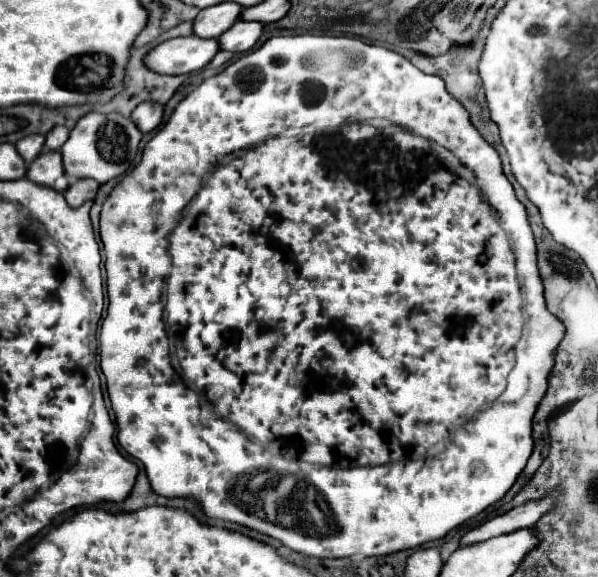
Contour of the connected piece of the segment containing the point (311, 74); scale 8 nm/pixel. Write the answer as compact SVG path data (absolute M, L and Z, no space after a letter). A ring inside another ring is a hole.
M298 34L268 38L258 50L204 80L178 104L168 124L146 144L138 166L114 186L104 202L100 238L106 254L104 266L108 272L109 298L108 314L100 328L100 368L106 376L112 410L116 414L116 438L130 456L144 464L146 476L160 496L194 496L210 518L248 526L306 556L348 558L362 554L368 558L394 554L444 538L450 530L504 498L524 470L534 444L532 418L546 396L556 348L564 338L564 324L546 308L528 212L516 198L502 170L500 154L472 126L470 114L446 92L444 82L438 76L420 72L404 56L346 36ZM354 150L358 150L358 160L362 158L362 164L356 164ZM414 170L434 176L414 180ZM310 214L314 218L306 220ZM170 344L176 346L176 352L171 352ZM291 473L303 479L304 488L302 492L294 490L288 502L284 492L288 492L286 475Z

